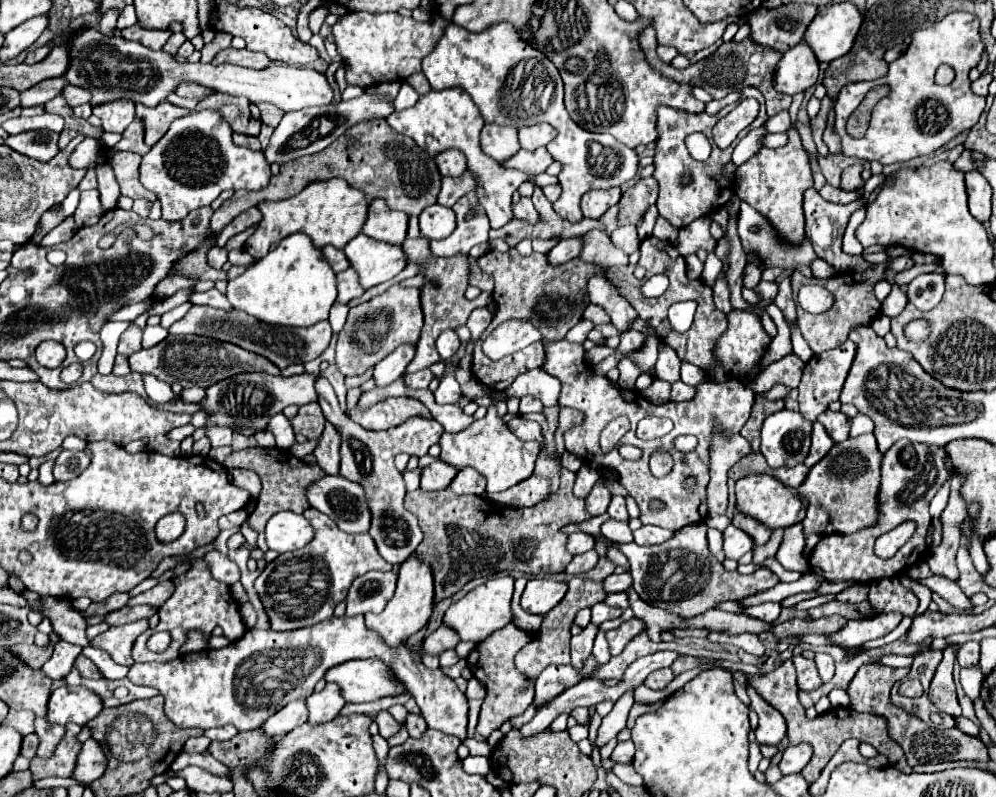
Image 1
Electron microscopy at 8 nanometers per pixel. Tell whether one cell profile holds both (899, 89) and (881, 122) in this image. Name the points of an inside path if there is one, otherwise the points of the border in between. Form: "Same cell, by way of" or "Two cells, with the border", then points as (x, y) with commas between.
Same cell, by way of (892, 110)

